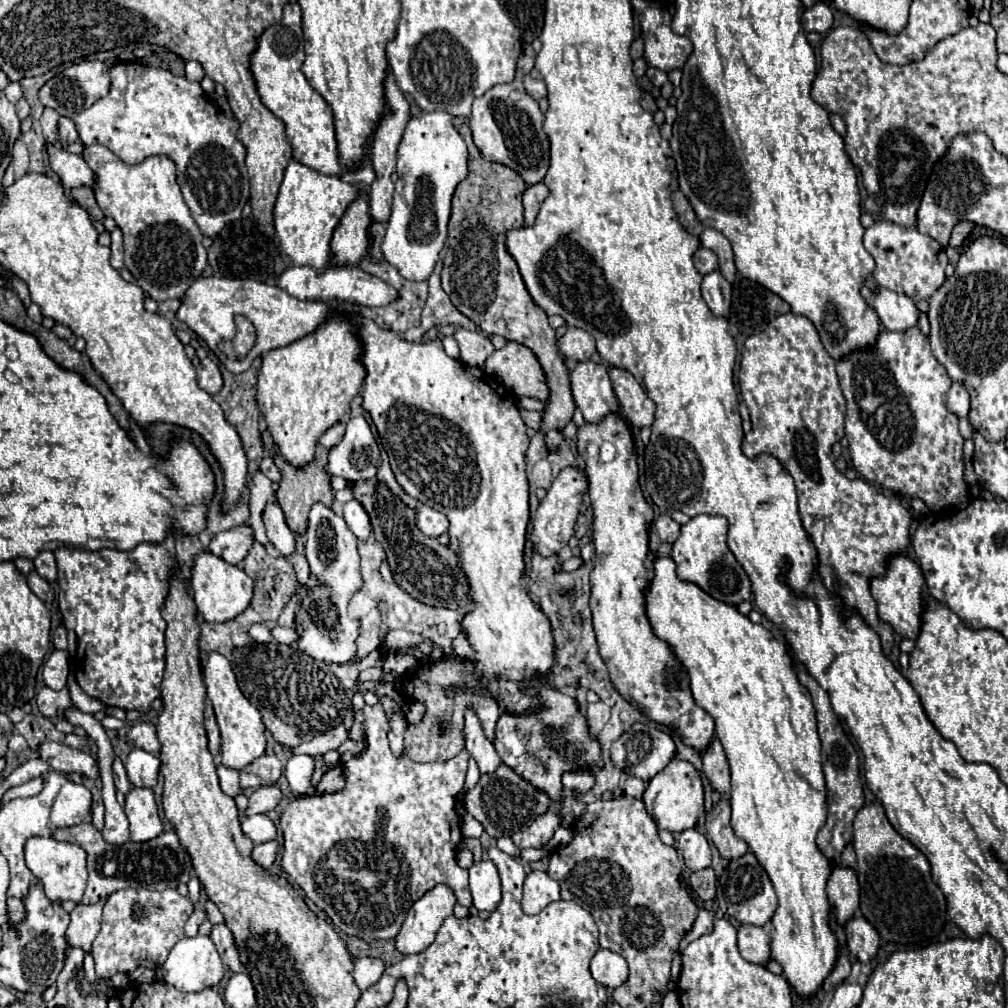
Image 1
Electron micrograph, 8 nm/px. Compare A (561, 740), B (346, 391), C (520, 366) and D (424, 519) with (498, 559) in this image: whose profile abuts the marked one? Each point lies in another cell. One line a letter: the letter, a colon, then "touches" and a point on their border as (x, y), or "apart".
A: touches (528, 709)
B: touches (360, 347)
C: touches (500, 382)
D: touches (439, 511)

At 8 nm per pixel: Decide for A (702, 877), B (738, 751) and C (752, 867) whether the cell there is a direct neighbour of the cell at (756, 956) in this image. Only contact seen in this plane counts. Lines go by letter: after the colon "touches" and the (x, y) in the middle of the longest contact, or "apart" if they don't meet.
A: apart
B: touches (769, 943)
C: touches (754, 925)

